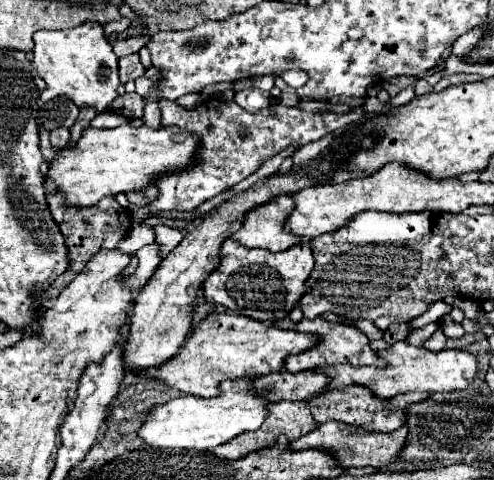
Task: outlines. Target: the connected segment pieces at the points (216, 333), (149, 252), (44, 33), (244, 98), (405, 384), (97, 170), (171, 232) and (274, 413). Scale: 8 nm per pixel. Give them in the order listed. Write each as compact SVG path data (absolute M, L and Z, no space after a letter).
M212 312L210 316L206 316L200 322L198 328L192 330L188 344L182 346L178 356L174 356L172 360L168 360L166 364L162 364L154 370L146 370L146 372L140 372L140 374L156 378L156 380L160 380L160 382L184 392L184 394L198 396L198 398L210 398L210 396L218 396L220 382L234 380L234 378L240 378L240 376L246 376L246 374L264 376L264 374L270 374L270 372L280 372L284 368L288 356L306 352L306 350L314 348L318 342L320 342L320 338L314 336L314 334L302 334L302 332L296 332L296 330L278 330L274 326L266 326L264 322L258 322L258 320L252 320L252 318L246 318L242 314L234 314L234 312L220 312L220 314Z
M150 244L150 246L144 246L142 250L136 252L136 258L138 258L138 268L136 272L126 278L126 286L132 288L134 294L140 292L140 288L150 280L150 276L154 274L154 270L158 268L160 264L160 256L158 256L158 244Z
M86 22L68 30L40 30L34 34L34 64L38 76L46 82L46 90L40 94L44 102L66 96L78 108L94 108L98 114L108 110L118 96L118 58L112 46L104 38L100 24Z
M248 88L248 90L236 92L234 102L248 112L258 112L260 108L266 108L270 104L270 94L258 90L258 88Z
M396 342L388 350L382 350L380 356L388 362L388 368L374 368L374 366L328 366L328 370L322 370L330 374L332 384L330 388L344 388L350 384L360 384L372 388L372 392L388 400L398 394L406 392L430 392L430 394L444 394L454 390L466 390L478 372L478 360L476 356L462 352L462 350L440 350L430 352L422 346L410 346L406 342Z
M130 124L112 130L86 128L74 148L56 150L48 178L54 180L56 190L66 194L66 202L70 206L94 206L104 196L146 190L146 186L154 184L158 174L194 166L196 156L198 138L178 126L162 126L156 130Z
M163 225L154 227L155 241L160 245L160 256L164 259L182 240L183 235L179 230Z
M276 402L272 406L268 406L268 418L264 420L264 424L260 426L260 430L256 432L246 432L246 434L240 434L238 438L232 438L230 442L214 448L212 452L218 456L218 458L226 458L226 460L238 460L238 458L244 458L248 456L250 452L256 452L256 450L262 450L266 446L274 446L274 442L278 440L280 434L284 434L290 442L298 440L300 436L304 436L306 432L314 430L318 424L316 420L312 418L312 412L308 408L306 402Z

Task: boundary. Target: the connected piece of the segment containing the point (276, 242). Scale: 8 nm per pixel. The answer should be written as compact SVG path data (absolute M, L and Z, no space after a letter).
M278 196L272 202L252 210L240 232L234 238L250 248L266 248L270 252L284 252L300 242L310 242L310 238L300 238L296 234L284 232L284 224L294 210L294 200L290 196Z

